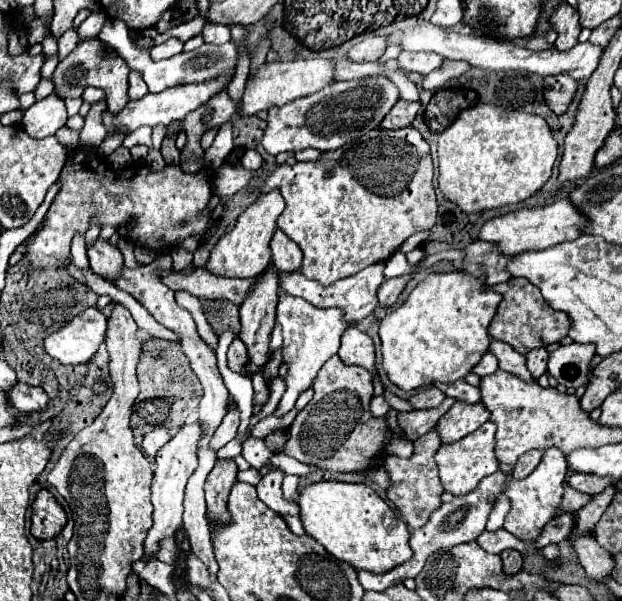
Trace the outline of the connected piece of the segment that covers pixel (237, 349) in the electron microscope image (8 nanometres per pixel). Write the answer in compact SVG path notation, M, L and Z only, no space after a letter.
M234 338L234 342L228 348L228 368L238 374L244 374L244 360L248 360L244 342L240 338Z

